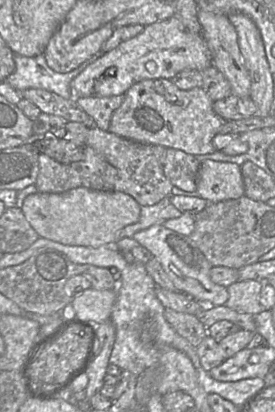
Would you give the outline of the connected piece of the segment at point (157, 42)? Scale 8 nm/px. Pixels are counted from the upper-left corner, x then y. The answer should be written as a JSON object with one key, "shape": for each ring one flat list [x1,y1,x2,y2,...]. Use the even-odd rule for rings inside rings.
{"shape":[[172,16,144,26,138,35,103,54,71,81,70,88,74,98,124,95,136,82,171,79,183,70,202,72,211,65,210,52,202,34,188,31,176,16]]}

